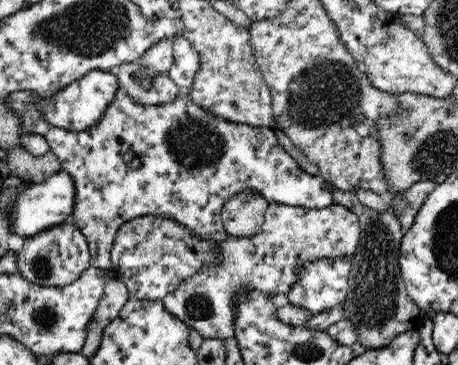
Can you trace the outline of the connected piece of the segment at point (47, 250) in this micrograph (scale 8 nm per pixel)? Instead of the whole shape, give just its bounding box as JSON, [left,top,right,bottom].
[16,223,91,287]

